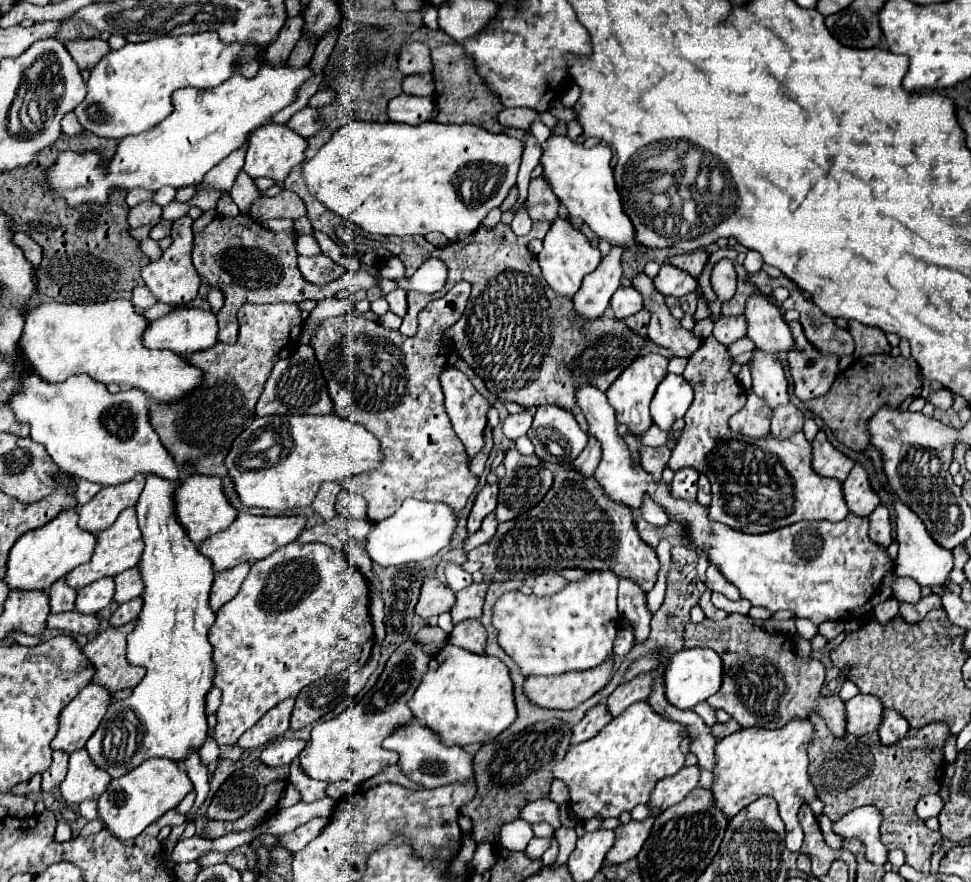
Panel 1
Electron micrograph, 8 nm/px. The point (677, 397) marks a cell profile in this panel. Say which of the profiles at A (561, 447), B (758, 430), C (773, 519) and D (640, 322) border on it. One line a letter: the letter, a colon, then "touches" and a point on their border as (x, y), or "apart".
A: apart
B: apart
C: touches (693, 394)
D: apart

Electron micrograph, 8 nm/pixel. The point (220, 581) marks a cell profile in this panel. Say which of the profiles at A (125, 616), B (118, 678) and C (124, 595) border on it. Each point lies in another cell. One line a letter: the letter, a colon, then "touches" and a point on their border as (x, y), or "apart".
A: apart
B: apart
C: apart

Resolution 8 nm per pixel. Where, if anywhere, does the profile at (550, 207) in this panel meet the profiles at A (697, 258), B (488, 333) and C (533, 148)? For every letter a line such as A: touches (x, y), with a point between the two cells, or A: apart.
A: apart
B: touches (542, 221)
C: touches (526, 191)

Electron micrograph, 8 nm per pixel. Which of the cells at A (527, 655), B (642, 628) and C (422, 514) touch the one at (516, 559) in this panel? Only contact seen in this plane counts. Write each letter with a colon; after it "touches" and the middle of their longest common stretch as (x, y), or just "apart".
A: touches (605, 568)
B: touches (634, 582)
C: apart

